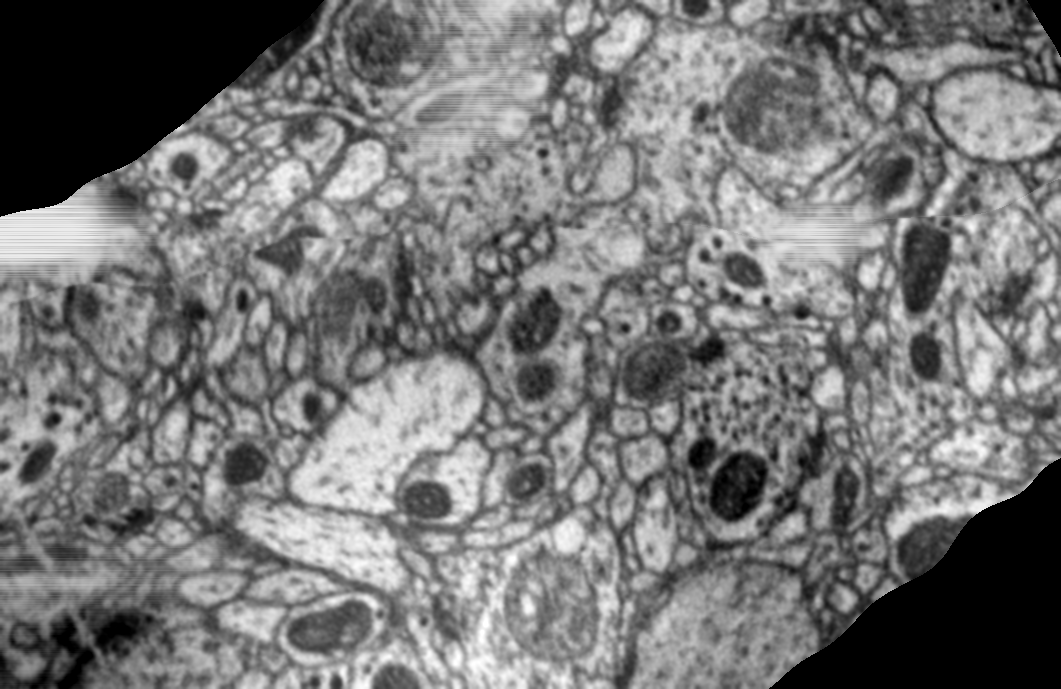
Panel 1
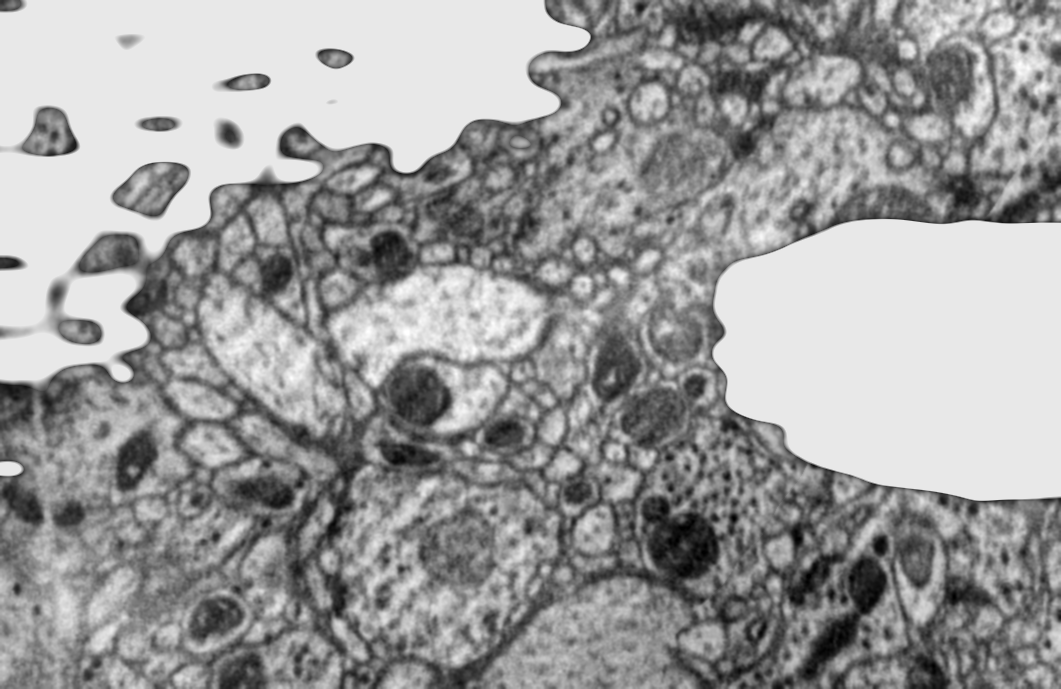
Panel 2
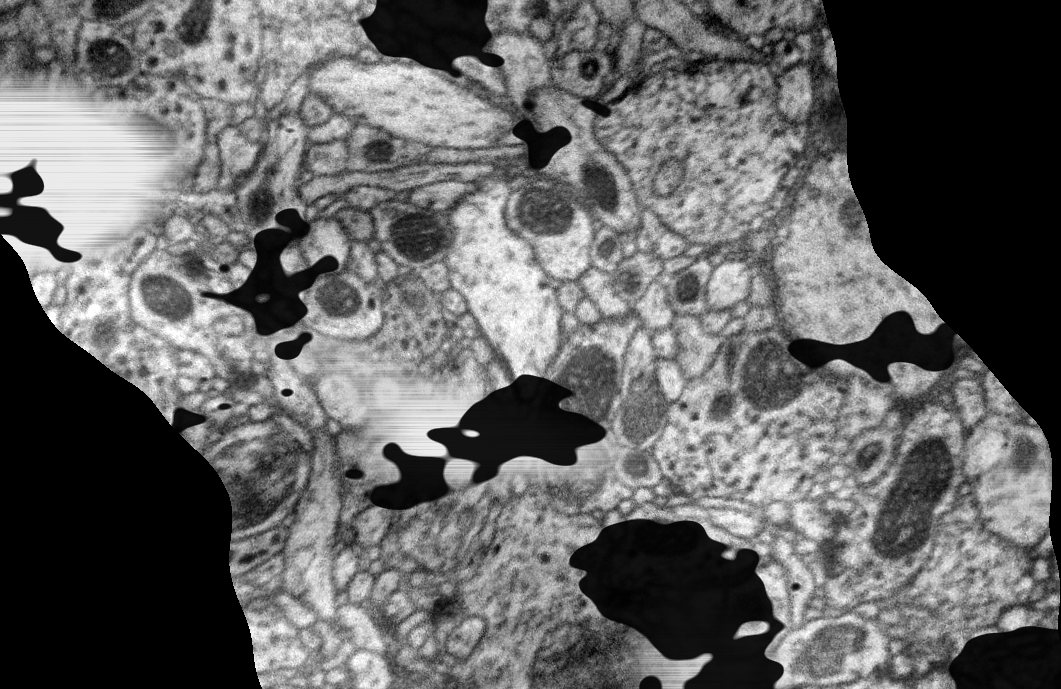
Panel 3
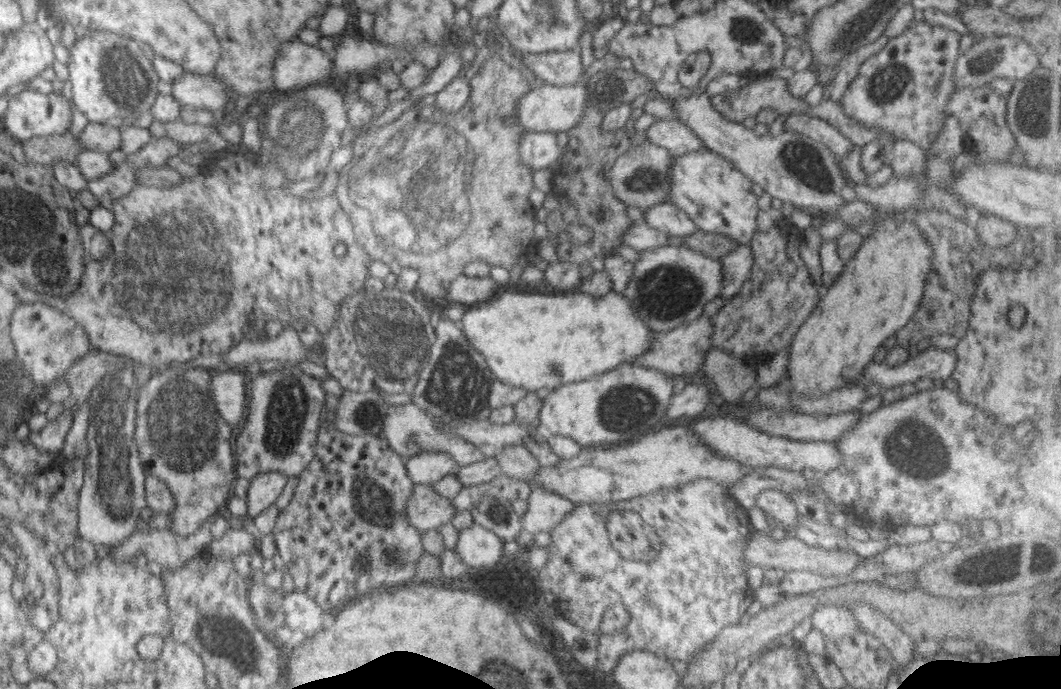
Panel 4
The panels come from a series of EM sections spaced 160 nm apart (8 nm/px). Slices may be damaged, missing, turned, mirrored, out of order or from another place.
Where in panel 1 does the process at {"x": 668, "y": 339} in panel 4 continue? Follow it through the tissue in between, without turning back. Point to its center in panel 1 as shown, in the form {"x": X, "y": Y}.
{"x": 287, "y": 453}

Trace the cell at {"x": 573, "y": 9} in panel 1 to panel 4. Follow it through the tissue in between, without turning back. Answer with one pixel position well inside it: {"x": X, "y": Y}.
{"x": 298, "y": 66}

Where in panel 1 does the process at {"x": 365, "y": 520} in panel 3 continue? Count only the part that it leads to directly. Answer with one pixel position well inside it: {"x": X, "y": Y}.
{"x": 511, "y": 122}

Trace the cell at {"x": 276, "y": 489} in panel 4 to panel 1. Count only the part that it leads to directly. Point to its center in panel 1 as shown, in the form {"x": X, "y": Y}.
{"x": 718, "y": 315}

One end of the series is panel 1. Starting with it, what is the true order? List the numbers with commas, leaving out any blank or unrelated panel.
1, 2, 3, 4

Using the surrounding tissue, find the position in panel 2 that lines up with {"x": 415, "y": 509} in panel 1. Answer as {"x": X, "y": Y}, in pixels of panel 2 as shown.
{"x": 393, "y": 402}

